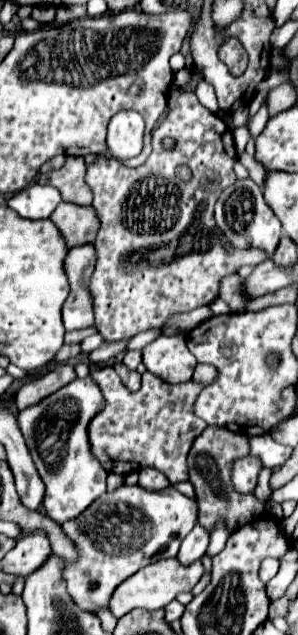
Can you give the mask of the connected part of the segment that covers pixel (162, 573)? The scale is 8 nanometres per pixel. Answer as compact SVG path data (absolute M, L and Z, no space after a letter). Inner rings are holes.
M171 557L171 559L151 563L143 569L139 569L137 573L133 573L133 577L123 581L115 589L115 593L111 595L111 601L109 601L109 611L119 619L133 609L147 609L147 611L161 609L161 607L169 605L179 593L191 591L195 587L195 583L201 579L201 575L203 575L203 563L201 561L195 561L193 565L181 565L177 559Z

